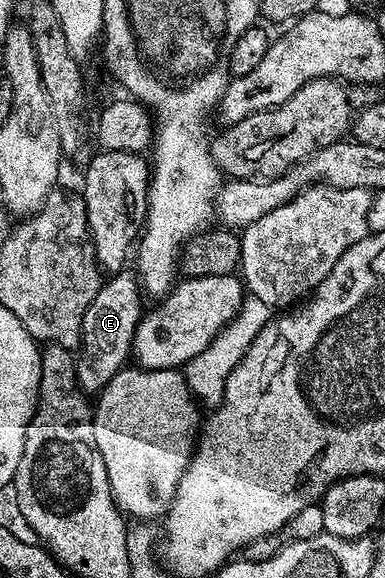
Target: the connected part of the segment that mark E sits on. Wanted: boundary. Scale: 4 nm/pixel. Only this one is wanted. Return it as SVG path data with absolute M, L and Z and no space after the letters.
M134 272L112 273L100 284L89 311L85 311L83 320L83 340L77 350L75 374L80 389L88 395L102 391L113 379L113 375L128 364L132 356L131 344L139 326L139 320L145 312L145 294L141 281Z

